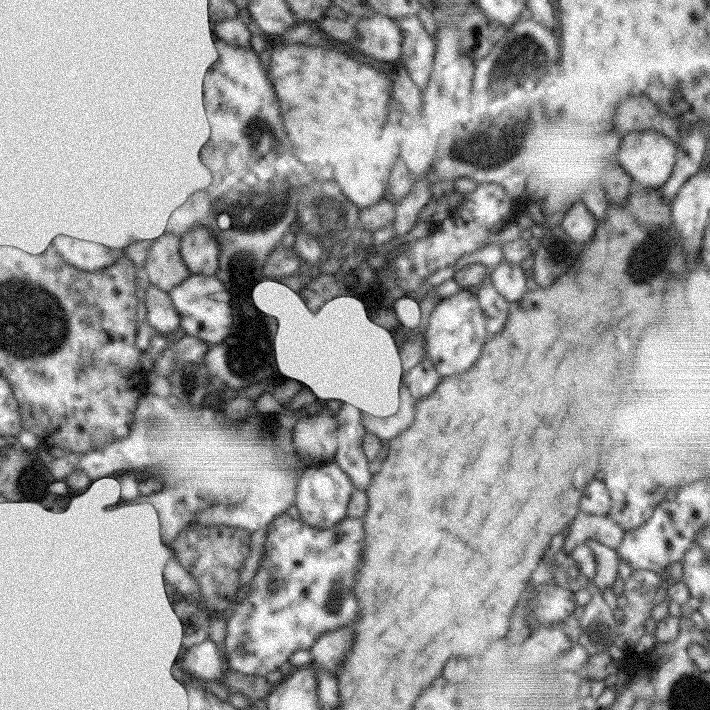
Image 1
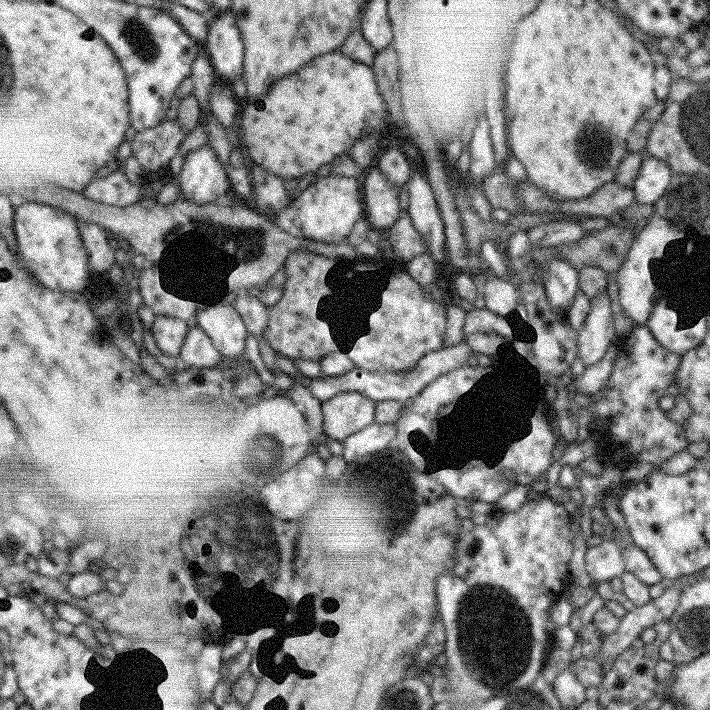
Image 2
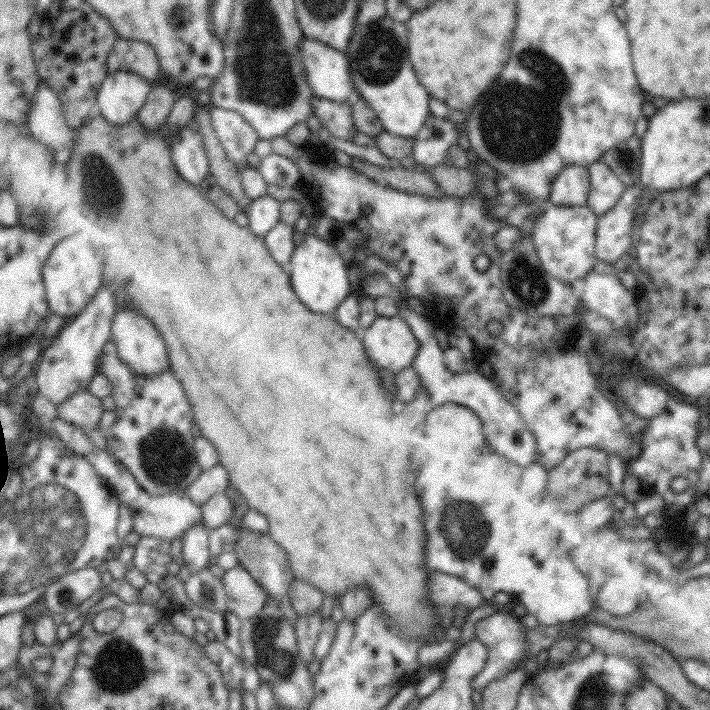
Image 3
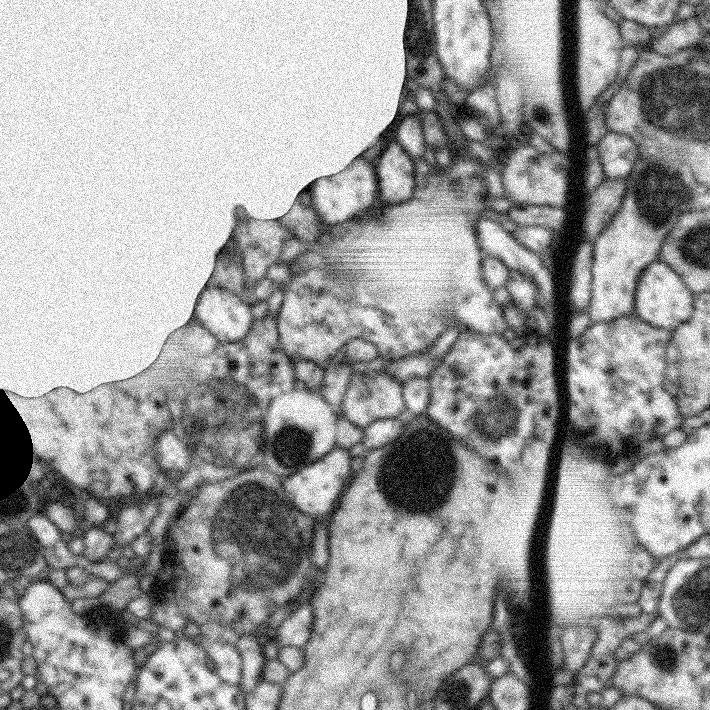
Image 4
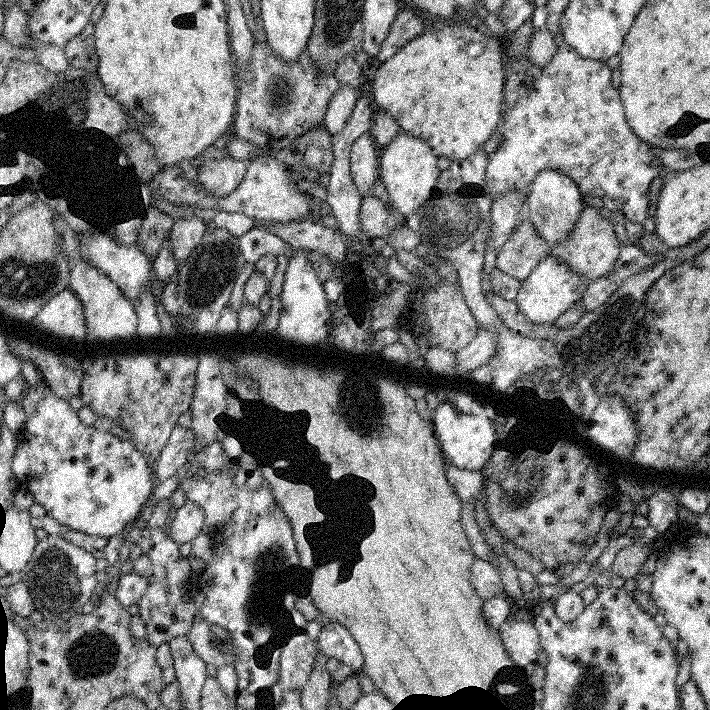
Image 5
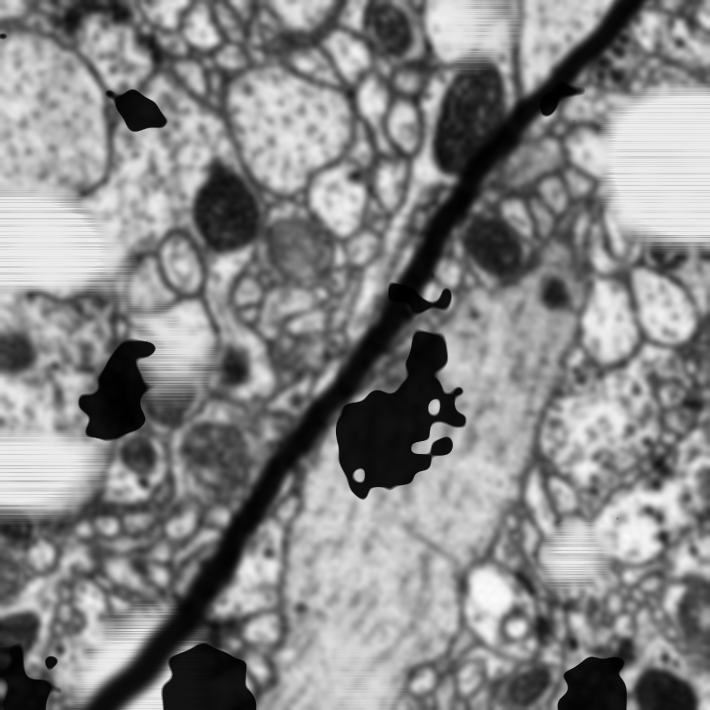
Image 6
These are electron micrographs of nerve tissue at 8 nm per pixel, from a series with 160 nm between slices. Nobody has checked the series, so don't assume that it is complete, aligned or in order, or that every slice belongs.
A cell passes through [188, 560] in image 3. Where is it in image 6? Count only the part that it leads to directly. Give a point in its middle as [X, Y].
[538, 506]

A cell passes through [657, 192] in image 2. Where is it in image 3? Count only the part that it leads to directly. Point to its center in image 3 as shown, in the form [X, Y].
[123, 97]

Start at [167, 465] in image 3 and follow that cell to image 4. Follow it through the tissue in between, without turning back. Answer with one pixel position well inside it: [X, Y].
[608, 384]

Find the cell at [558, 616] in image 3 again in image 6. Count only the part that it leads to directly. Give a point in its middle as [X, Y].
[251, 587]

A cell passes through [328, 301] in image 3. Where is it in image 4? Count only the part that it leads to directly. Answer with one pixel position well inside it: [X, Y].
[473, 303]

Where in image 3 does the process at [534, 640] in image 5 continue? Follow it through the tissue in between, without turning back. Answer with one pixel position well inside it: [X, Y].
[504, 635]

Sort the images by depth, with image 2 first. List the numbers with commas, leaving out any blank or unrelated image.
2, 4, 5, 6, 1, 3

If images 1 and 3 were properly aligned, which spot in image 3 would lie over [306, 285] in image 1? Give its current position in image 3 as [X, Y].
[467, 216]

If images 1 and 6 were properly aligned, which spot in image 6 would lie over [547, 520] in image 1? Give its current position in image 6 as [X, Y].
[505, 513]

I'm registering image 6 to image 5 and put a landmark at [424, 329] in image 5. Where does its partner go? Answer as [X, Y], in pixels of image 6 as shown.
[333, 362]

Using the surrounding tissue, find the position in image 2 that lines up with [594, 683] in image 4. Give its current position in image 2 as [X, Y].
[613, 703]

